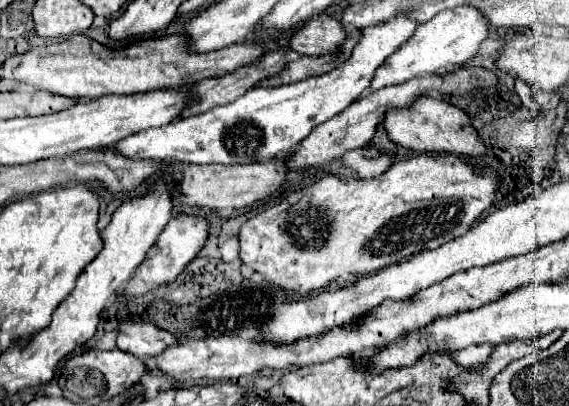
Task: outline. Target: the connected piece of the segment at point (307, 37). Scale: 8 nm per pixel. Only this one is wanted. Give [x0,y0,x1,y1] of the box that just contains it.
[289,16,347,56]

